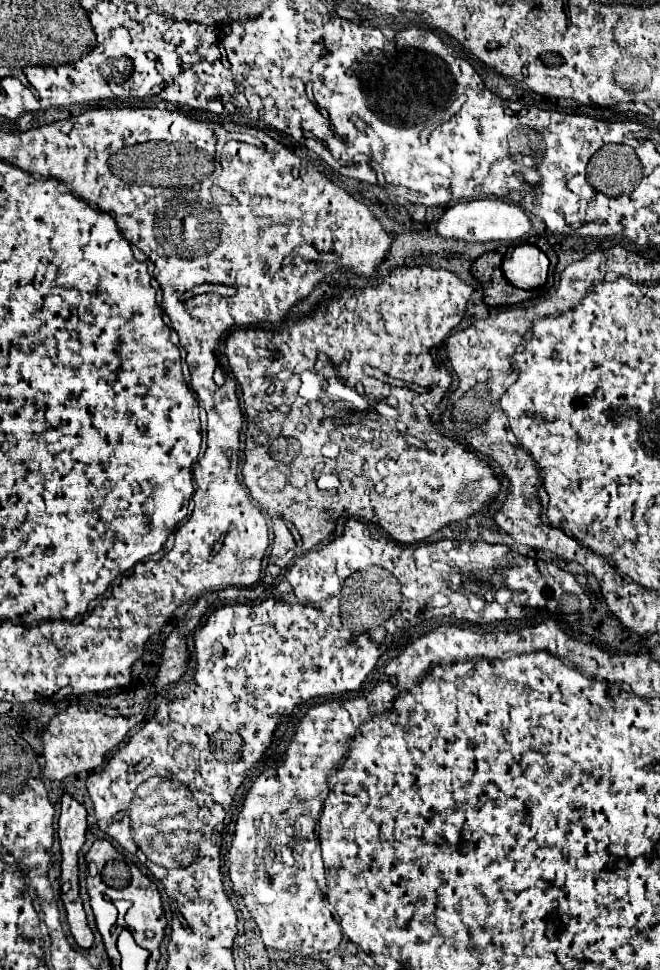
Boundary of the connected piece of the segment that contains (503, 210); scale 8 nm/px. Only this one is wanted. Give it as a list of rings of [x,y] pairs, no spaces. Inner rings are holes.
[[[474,200],[450,206],[436,224],[436,230],[442,238],[464,240],[464,242],[510,242],[516,244],[524,234],[530,232],[530,220],[524,210],[516,204],[504,200]]]

